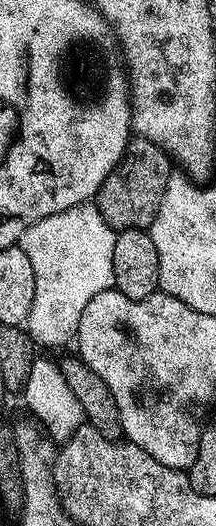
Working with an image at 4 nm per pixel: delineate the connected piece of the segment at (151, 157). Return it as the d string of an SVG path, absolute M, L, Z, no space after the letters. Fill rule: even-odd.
M130 136L119 163L111 171L111 175L103 179L97 192L95 204L99 214L116 231L149 229L159 211L159 203L163 203L170 176L171 162L168 155L147 139Z

